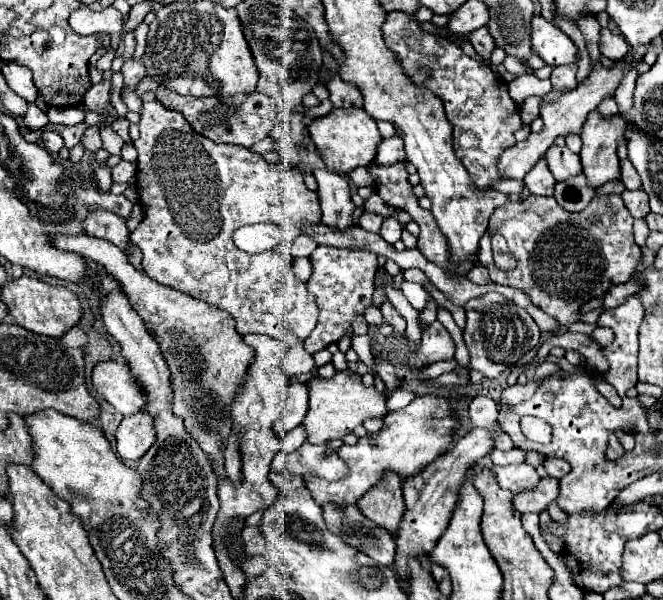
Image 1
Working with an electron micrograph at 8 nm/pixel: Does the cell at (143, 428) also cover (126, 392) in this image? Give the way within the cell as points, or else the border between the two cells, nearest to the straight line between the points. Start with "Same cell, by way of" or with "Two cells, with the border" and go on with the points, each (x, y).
Two cells, with the border (123, 417), (131, 416), (141, 411)

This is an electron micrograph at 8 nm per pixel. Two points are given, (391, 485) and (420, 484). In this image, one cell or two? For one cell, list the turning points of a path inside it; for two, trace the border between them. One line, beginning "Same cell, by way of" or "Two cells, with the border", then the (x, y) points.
Two cells, with the border (395, 537), (397, 536), (398, 528), (400, 527), (400, 522), (402, 522), (404, 512), (406, 511), (406, 505), (402, 490), (403, 481)

